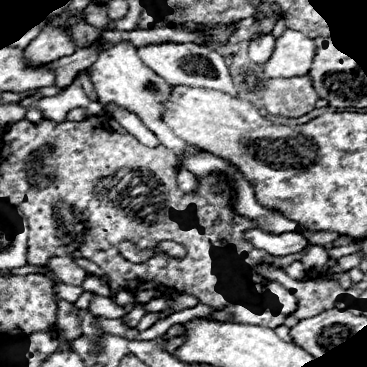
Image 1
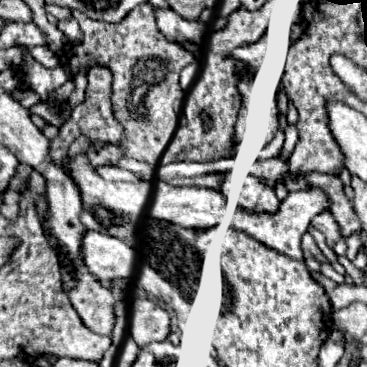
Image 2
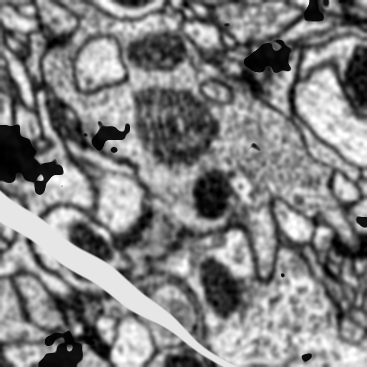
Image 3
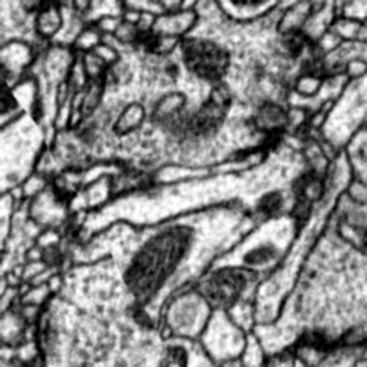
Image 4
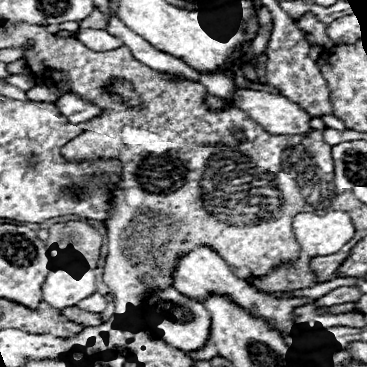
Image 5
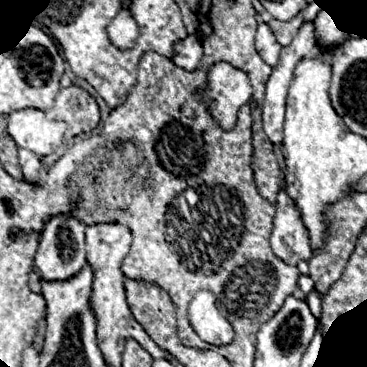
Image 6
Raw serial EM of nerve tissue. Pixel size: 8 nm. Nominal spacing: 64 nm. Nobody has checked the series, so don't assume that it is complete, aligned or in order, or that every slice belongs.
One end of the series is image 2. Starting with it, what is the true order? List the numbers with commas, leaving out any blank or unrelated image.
2, 4, 1, 3, 5, 6

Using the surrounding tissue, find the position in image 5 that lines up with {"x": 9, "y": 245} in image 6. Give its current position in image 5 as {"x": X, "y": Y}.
{"x": 156, "y": 366}

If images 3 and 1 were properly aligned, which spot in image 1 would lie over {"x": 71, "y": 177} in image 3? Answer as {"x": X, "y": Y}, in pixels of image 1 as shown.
{"x": 123, "y": 81}

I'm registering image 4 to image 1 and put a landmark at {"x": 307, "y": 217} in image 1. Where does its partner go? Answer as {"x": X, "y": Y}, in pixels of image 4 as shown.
{"x": 94, "y": 278}

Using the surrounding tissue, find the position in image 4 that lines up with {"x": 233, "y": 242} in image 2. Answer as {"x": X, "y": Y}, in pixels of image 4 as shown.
{"x": 116, "y": 233}

